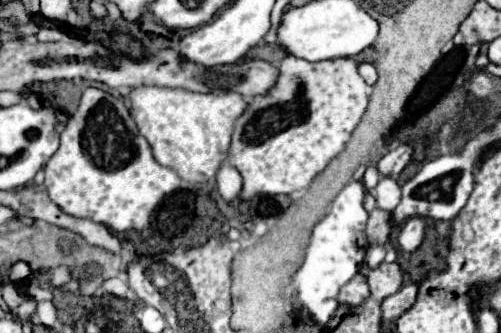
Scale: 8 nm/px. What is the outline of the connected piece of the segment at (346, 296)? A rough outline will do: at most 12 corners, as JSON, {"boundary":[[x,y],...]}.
{"boundary":[[358,273],[340,289],[338,301],[358,307],[370,295]]}

